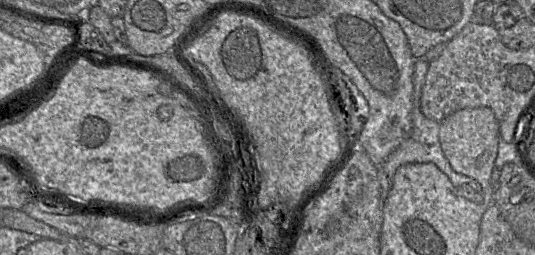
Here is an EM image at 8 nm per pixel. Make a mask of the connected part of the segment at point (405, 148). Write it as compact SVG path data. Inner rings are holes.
M408 138L388 155L383 164L377 166L383 210L384 201L387 199L391 189L396 170L402 165L412 163L433 163L441 172L447 175L454 187L469 184L475 188L477 193L482 192L476 180L459 174L452 169L441 149L440 143L427 145Z

